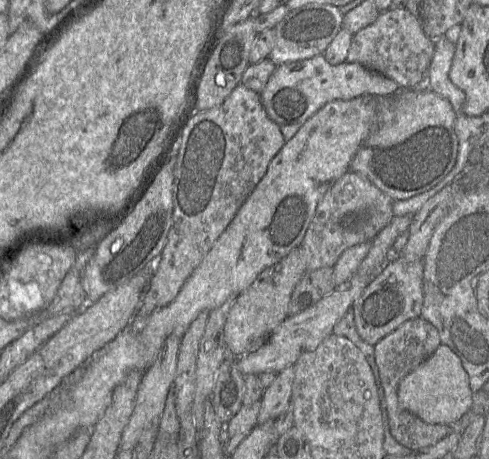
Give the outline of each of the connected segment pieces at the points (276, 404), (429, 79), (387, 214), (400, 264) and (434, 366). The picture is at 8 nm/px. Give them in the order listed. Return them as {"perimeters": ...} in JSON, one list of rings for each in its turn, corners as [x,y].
{"perimeters":[[[[293,366],[286,367],[278,372],[275,380],[264,389],[257,425],[276,420],[288,408],[293,380]]],[[[445,35],[435,40],[435,52],[426,75],[426,86],[449,100],[454,112],[461,111],[465,94],[450,79],[449,73],[455,53],[456,44]]],[[[348,171],[327,190],[302,240],[307,271],[333,267],[347,248],[372,239],[394,217],[393,199],[357,172]]],[[[393,247],[391,249],[391,258],[387,262],[387,264],[384,266],[382,272],[380,275],[378,275],[362,292],[360,297],[354,302],[353,304],[353,313],[354,313],[354,321],[356,325],[357,332],[359,336],[367,343],[376,345],[378,341],[380,341],[382,338],[393,332],[395,329],[397,329],[400,325],[402,325],[407,320],[410,320],[412,318],[416,318],[421,316],[421,309],[423,304],[423,273],[424,273],[424,260],[418,259],[414,261],[407,261],[404,258],[401,257],[401,255],[393,254]]],[[[442,343],[426,361],[401,380],[397,395],[404,409],[428,424],[454,424],[471,408],[473,402],[468,375],[460,358]]]]}

